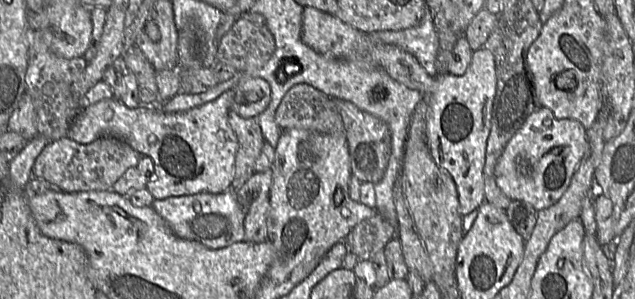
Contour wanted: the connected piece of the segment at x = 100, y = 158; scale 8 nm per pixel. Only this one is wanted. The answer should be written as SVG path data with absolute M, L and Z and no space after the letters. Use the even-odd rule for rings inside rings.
M67 137L49 141L37 156L33 165L33 176L42 178L64 192L104 191L136 165L142 155L126 142L101 137L91 143L80 144Z

